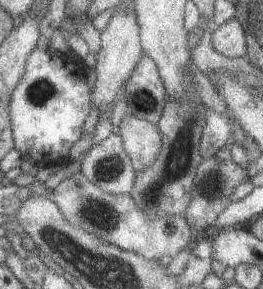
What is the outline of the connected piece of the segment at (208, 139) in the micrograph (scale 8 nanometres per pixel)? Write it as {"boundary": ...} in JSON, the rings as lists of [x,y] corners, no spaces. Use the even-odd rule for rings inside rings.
{"boundary":[[[209,109],[200,147],[200,155],[203,159],[215,157],[224,145],[231,144],[232,139],[232,129],[228,118],[224,114]]]}

